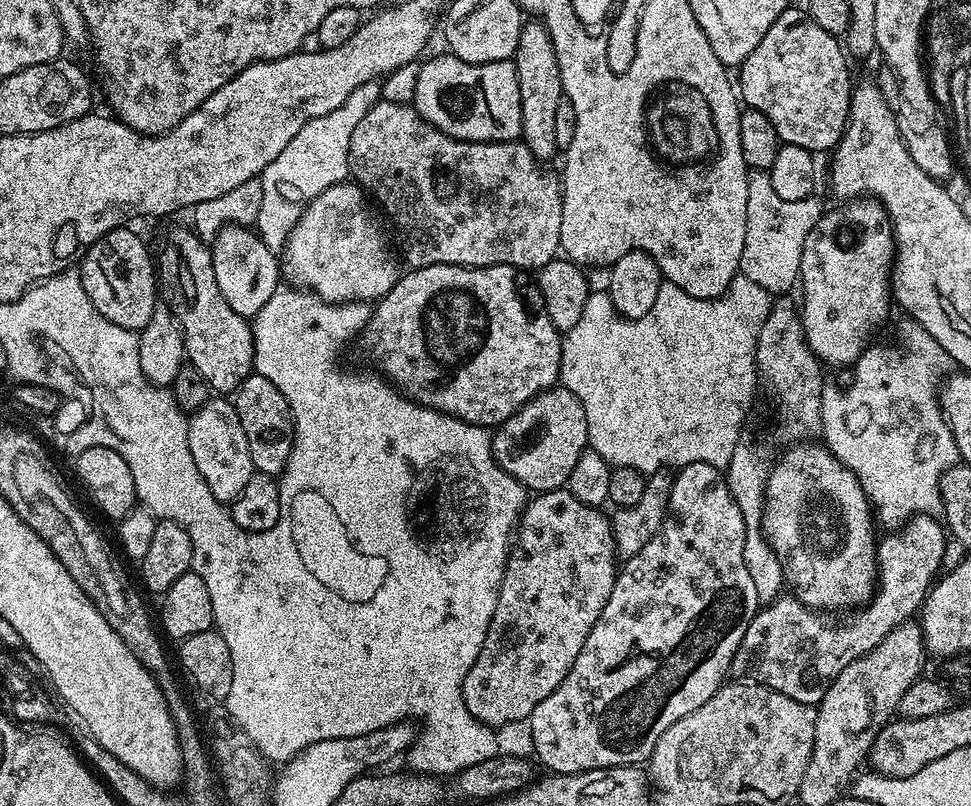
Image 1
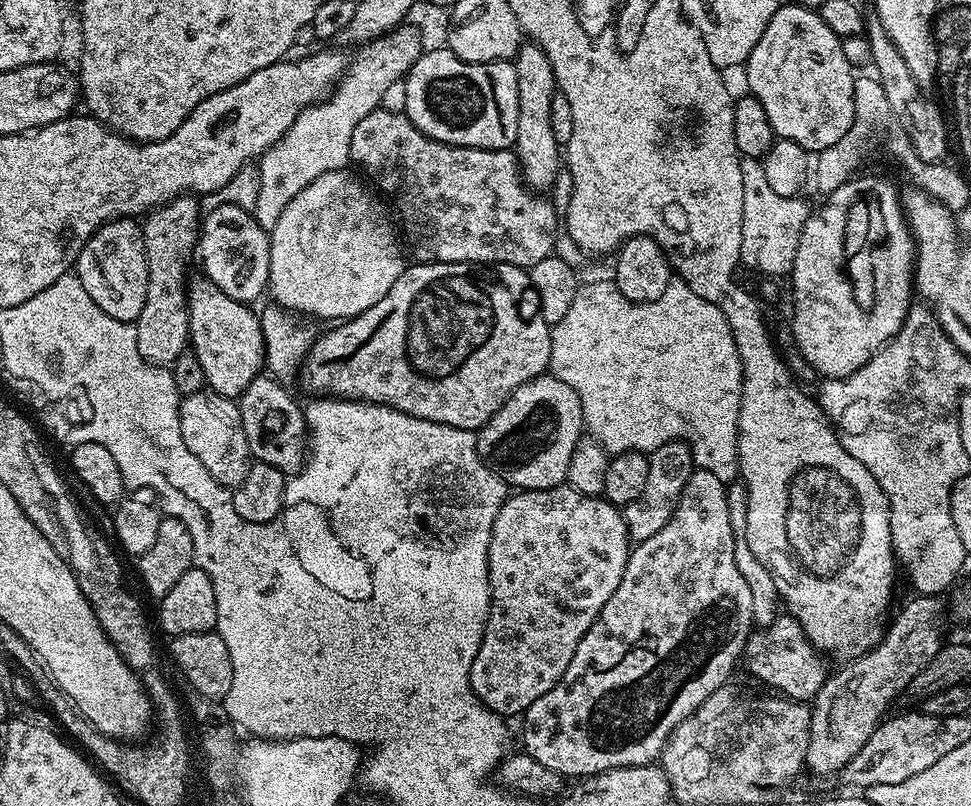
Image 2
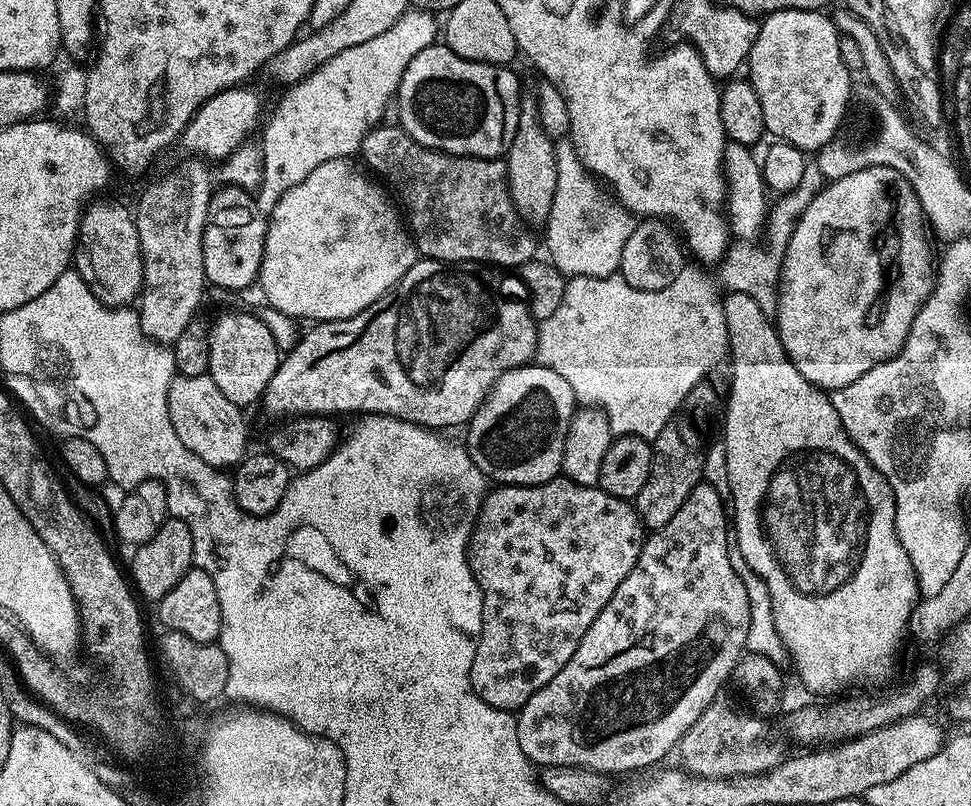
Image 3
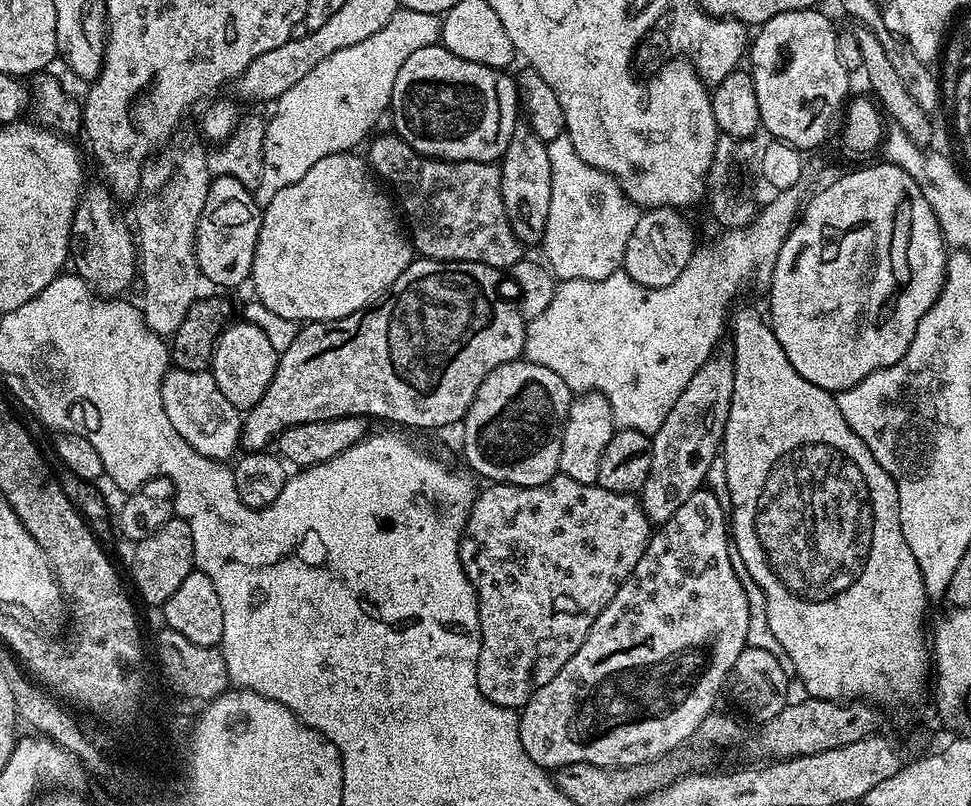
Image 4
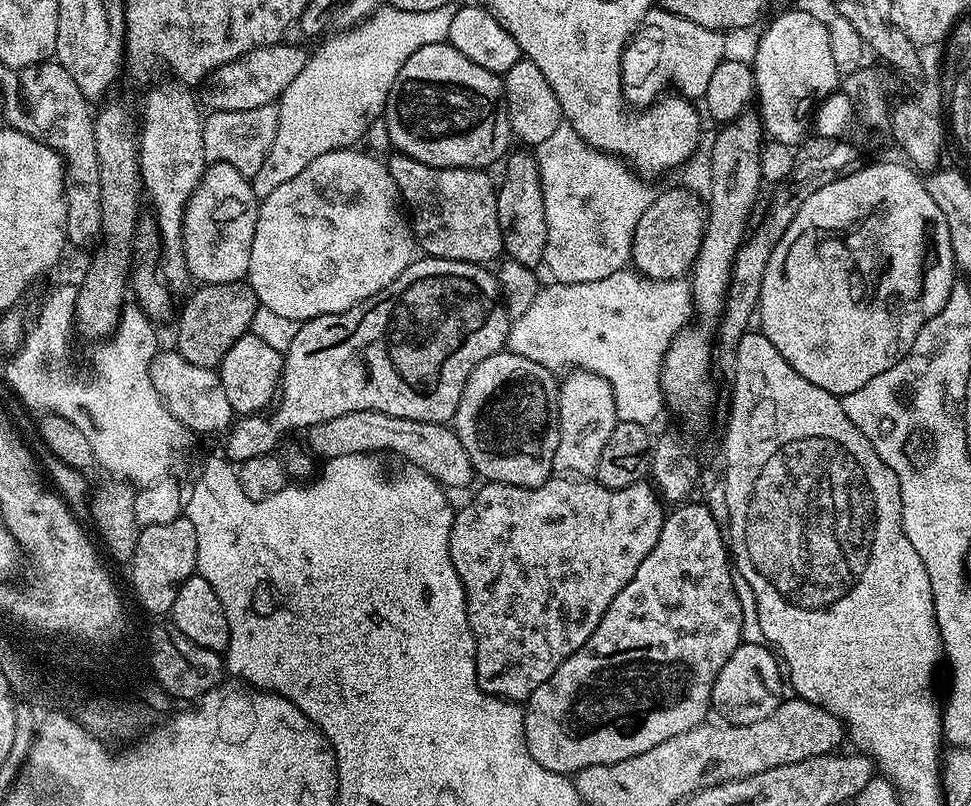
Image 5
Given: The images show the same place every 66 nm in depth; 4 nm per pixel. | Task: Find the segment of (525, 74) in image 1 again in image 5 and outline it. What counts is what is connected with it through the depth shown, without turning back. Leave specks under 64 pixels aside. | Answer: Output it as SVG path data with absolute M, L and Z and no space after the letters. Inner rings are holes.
M513 151L503 165L505 184L501 183L496 193L498 222L507 259L522 262L522 266L527 268L539 269L544 264L547 250L547 216L540 184L539 162L531 151L520 151L524 152Z

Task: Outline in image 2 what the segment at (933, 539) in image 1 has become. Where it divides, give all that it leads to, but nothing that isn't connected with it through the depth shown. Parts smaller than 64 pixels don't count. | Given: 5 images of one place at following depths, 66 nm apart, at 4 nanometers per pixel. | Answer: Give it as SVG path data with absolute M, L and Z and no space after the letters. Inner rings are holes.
M787 614L777 615L776 621L772 624L763 625L759 630L753 631L749 636L747 644L744 645L743 663L748 663L748 672L752 676L757 676L764 684L769 684L769 689L783 694L789 700L798 700L801 702L811 701L817 694L824 681L830 675L830 668L824 665L825 657L820 649L815 648L808 641L802 626L793 617Z

